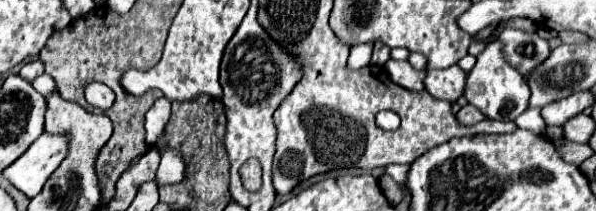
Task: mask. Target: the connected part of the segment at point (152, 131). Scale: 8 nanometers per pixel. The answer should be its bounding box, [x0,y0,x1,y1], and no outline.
[145,97,171,144]

